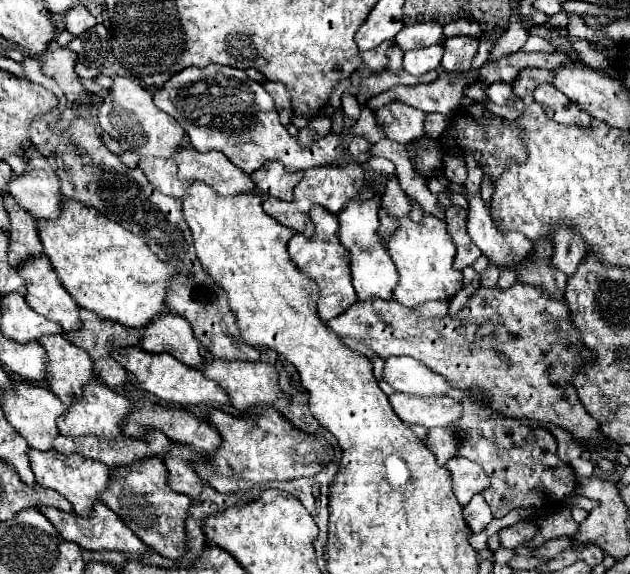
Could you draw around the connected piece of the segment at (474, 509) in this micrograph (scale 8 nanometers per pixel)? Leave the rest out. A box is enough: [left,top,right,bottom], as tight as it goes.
[463,493,493,533]

